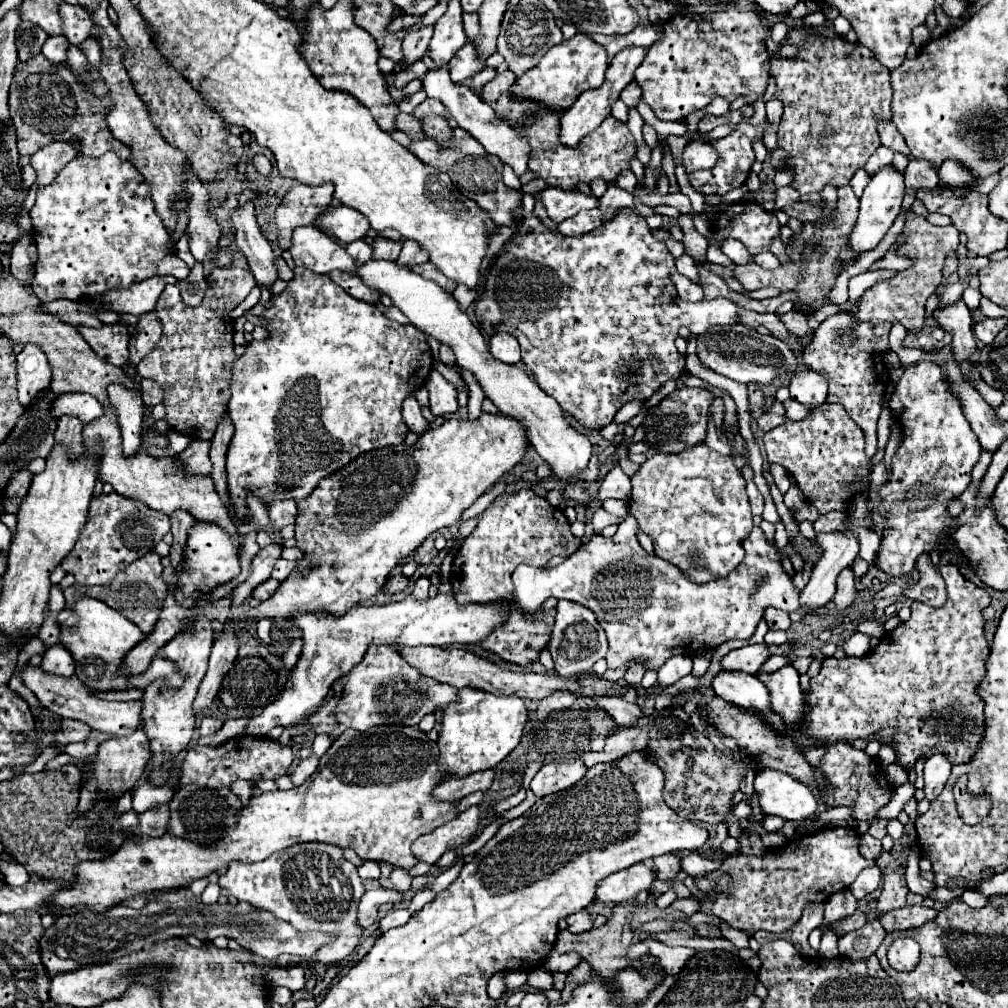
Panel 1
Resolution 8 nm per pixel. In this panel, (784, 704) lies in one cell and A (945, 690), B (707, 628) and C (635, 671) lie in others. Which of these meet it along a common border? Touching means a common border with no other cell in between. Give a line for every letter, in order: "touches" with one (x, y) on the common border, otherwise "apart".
A: touches (784, 720)
B: apart
C: apart

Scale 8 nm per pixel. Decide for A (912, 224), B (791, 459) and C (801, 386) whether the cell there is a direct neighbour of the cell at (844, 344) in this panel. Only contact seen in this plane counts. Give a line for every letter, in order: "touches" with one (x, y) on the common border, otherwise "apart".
A: touches (870, 321)
B: touches (854, 423)
C: touches (826, 380)

